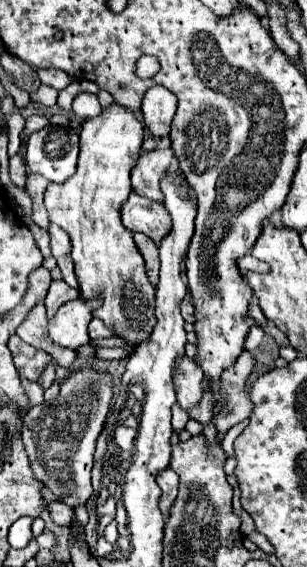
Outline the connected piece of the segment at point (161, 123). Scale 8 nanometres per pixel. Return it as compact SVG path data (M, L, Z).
M154 86L146 90L142 100L142 114L154 138L166 136L170 132L170 124L176 114L176 102L176 96L164 86Z

